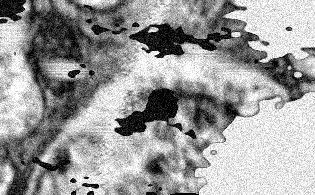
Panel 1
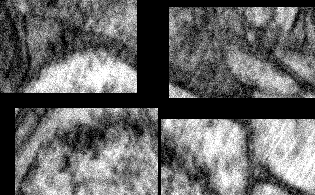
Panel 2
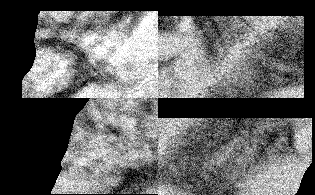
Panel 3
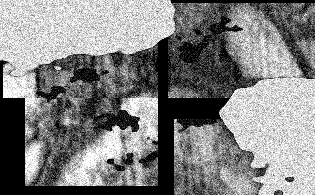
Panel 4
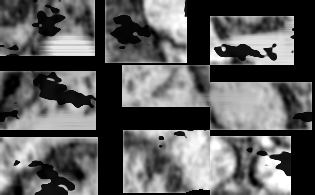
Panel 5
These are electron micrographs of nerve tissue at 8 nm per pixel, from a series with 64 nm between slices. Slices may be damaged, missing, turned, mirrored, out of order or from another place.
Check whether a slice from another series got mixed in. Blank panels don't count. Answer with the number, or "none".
none

